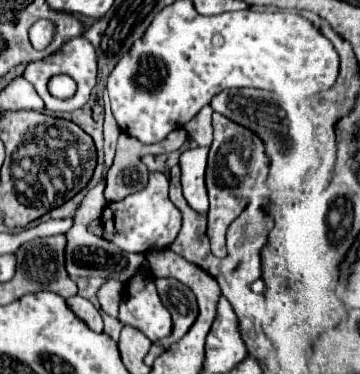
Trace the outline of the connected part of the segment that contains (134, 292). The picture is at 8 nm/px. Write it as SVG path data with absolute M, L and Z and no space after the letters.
M139 269L129 281L127 293L121 299L119 319L121 323L143 329L151 341L163 339L171 333L169 311L161 305L153 275L145 273L145 269Z

